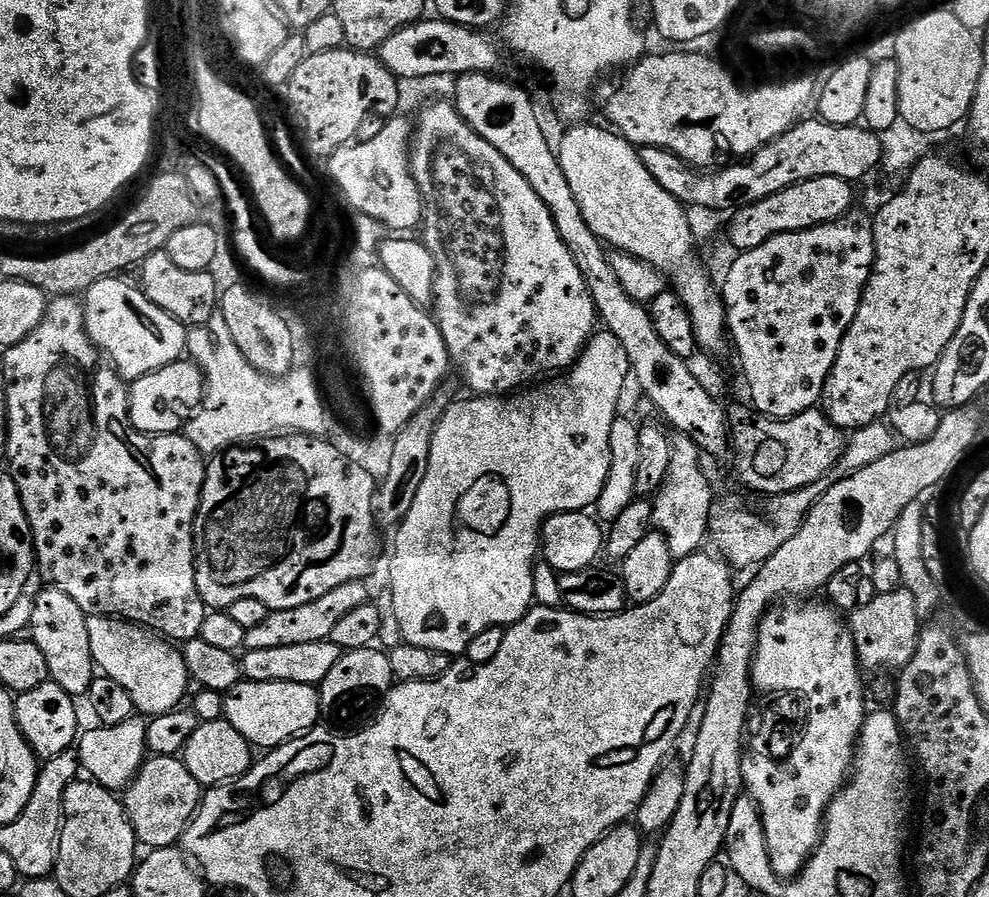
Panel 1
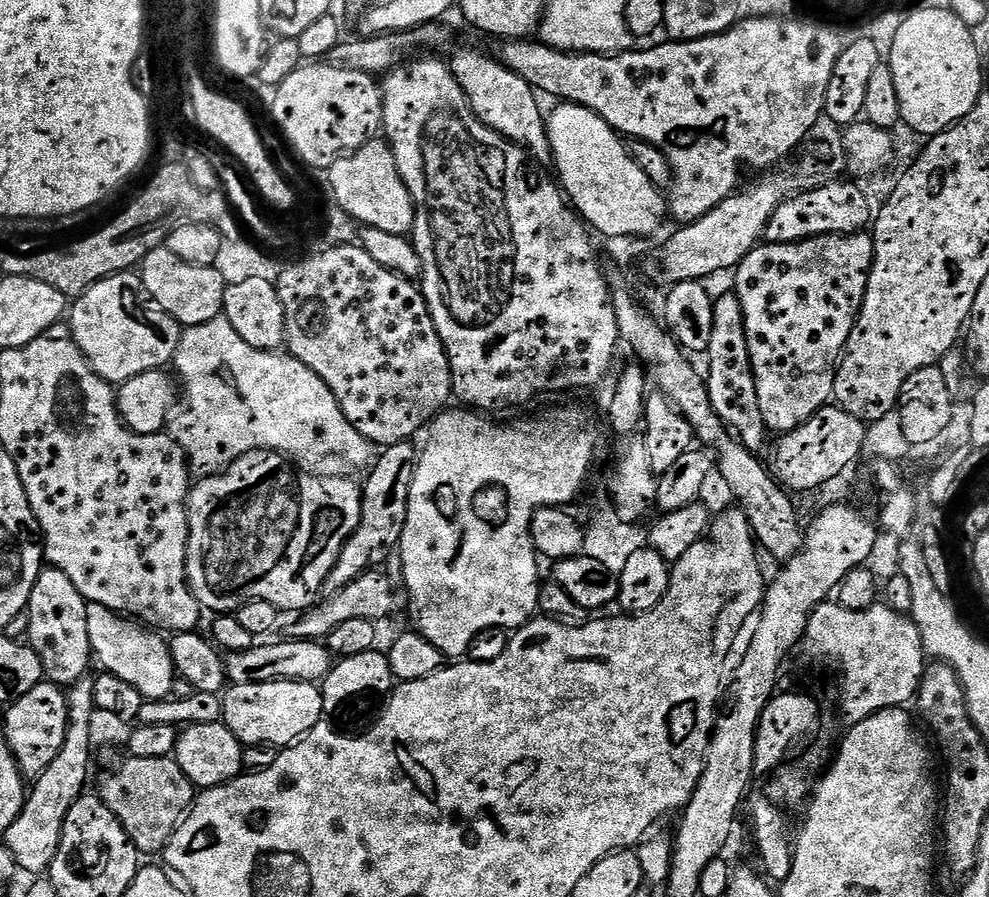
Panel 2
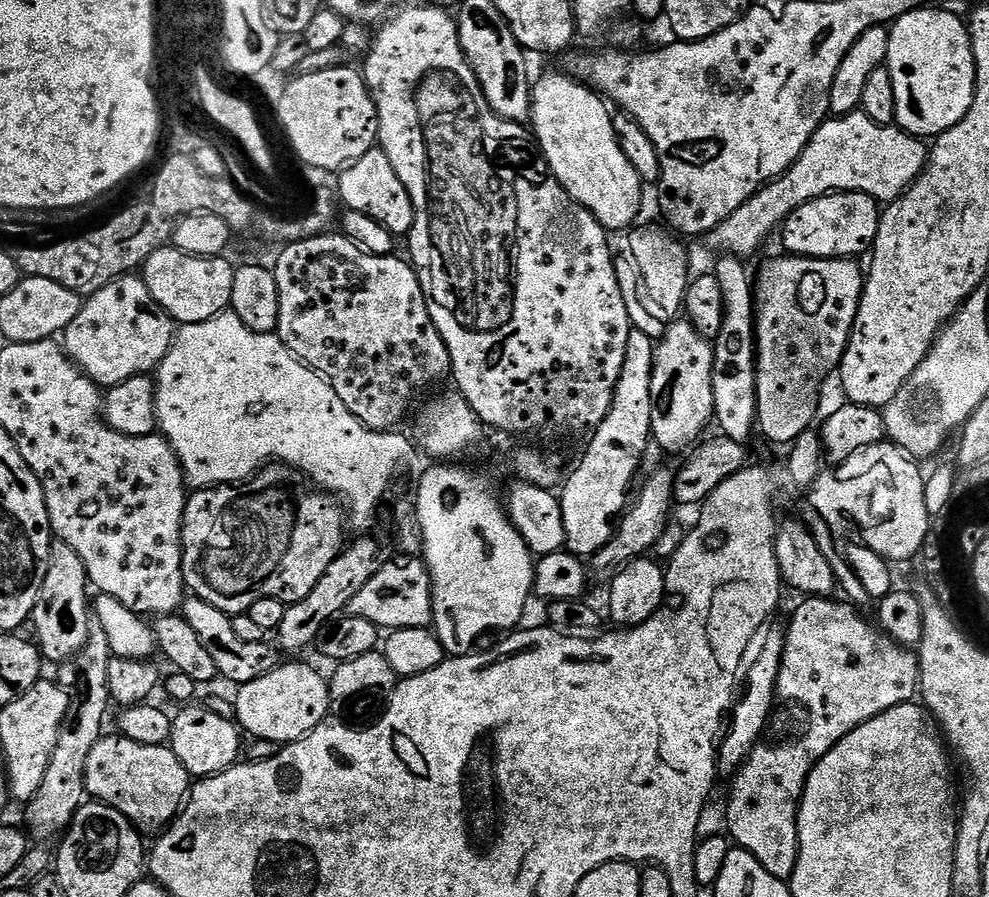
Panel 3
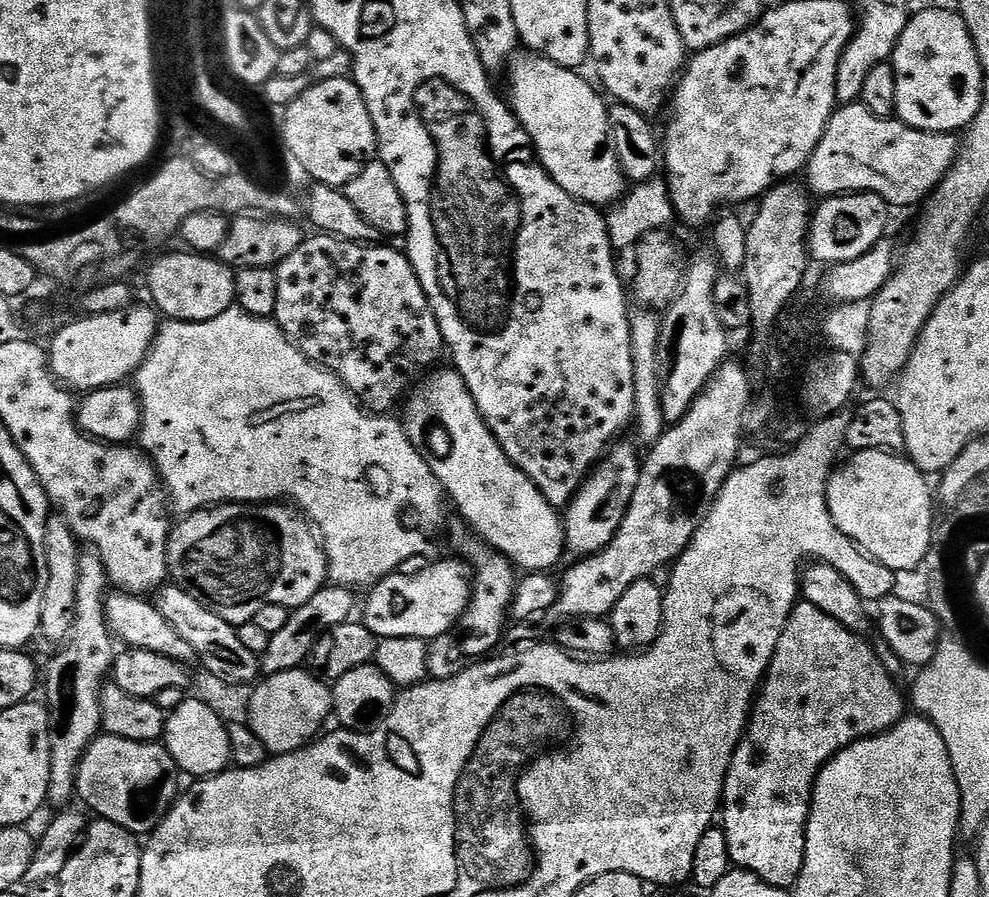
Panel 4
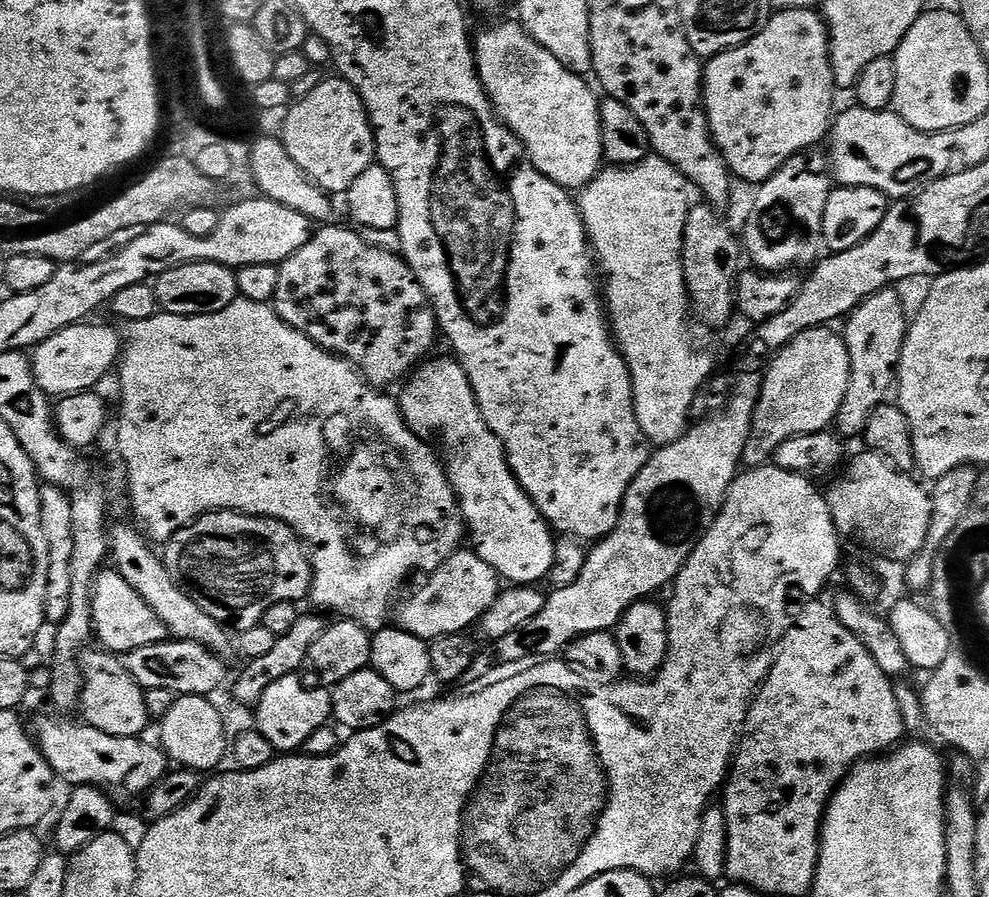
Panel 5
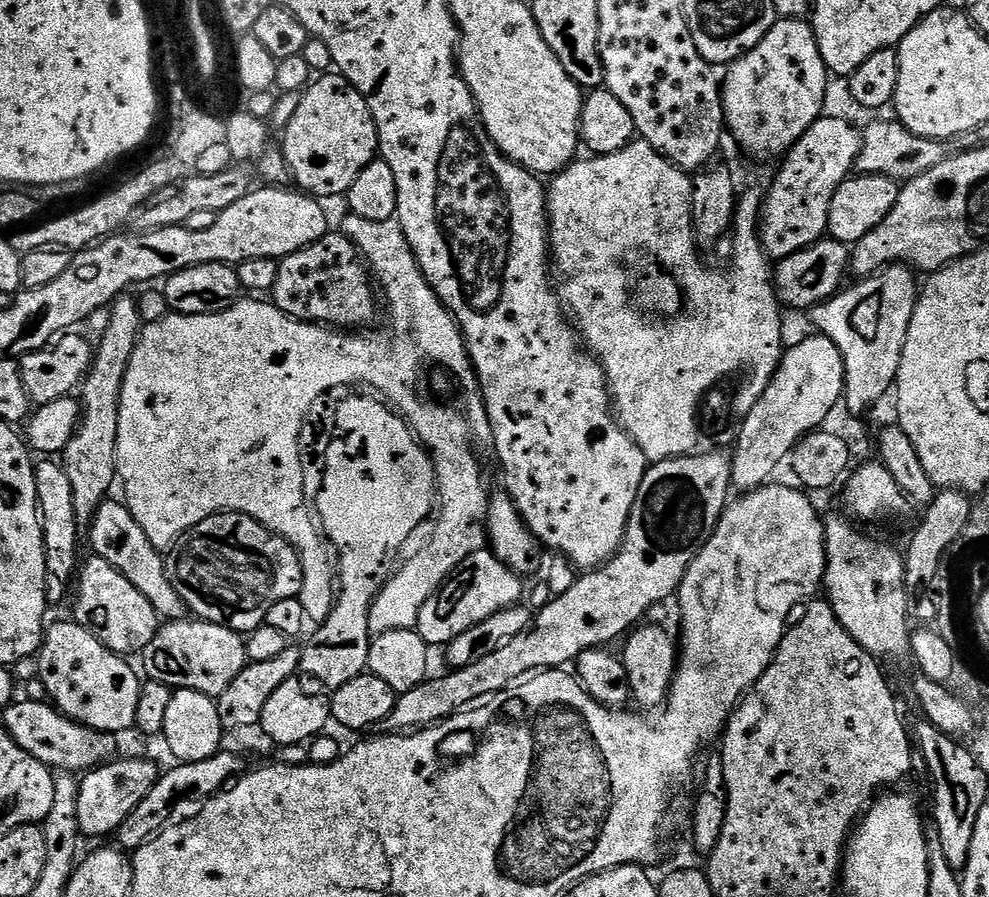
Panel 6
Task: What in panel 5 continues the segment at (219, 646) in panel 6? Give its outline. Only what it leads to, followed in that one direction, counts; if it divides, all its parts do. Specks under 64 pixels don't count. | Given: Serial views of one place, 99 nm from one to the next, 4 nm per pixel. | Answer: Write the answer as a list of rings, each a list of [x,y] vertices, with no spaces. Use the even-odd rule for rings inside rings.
[[[169,638],[154,646],[142,646],[138,650],[130,650],[122,656],[126,670],[138,682],[141,688],[157,688],[170,690],[177,697],[202,696],[211,697],[224,684],[224,663],[221,657],[215,656],[206,646],[189,640]]]

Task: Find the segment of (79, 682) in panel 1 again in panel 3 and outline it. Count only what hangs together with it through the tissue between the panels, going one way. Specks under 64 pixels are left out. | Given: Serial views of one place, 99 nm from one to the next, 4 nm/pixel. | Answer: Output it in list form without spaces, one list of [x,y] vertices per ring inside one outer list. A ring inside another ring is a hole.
[[[53,543],[46,578],[42,582],[42,590],[38,590],[38,602],[30,617],[30,628],[36,631],[35,643],[45,661],[53,660],[53,665],[59,666],[65,660],[73,660],[82,646],[86,646],[90,623],[88,592],[90,593],[88,576],[78,554],[74,554],[70,546]]]

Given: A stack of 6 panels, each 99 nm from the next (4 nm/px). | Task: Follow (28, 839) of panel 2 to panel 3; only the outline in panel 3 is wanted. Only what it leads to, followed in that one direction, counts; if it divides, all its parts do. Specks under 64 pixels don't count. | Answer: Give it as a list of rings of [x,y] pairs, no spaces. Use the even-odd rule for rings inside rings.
[[[92,622],[88,625],[86,646],[82,646],[82,650],[73,660],[65,660],[59,665],[58,683],[68,696],[68,709],[60,727],[58,742],[54,746],[54,754],[50,758],[50,766],[46,766],[46,778],[42,786],[38,786],[38,794],[34,794],[34,798],[26,806],[26,832],[33,841],[55,841],[67,832],[76,811],[86,802],[84,771],[90,758],[90,750],[102,739],[100,730],[104,726],[104,715],[107,714],[108,708],[110,709],[108,671],[113,658],[102,626]]]

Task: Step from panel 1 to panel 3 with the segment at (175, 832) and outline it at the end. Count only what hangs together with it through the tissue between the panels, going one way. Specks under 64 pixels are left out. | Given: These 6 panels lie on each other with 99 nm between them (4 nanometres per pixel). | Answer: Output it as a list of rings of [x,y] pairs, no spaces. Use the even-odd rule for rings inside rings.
[[[113,734],[105,735],[90,750],[84,786],[93,801],[118,810],[141,833],[160,834],[184,807],[190,791],[190,777],[171,747],[142,746],[142,742],[130,742],[130,738]]]

